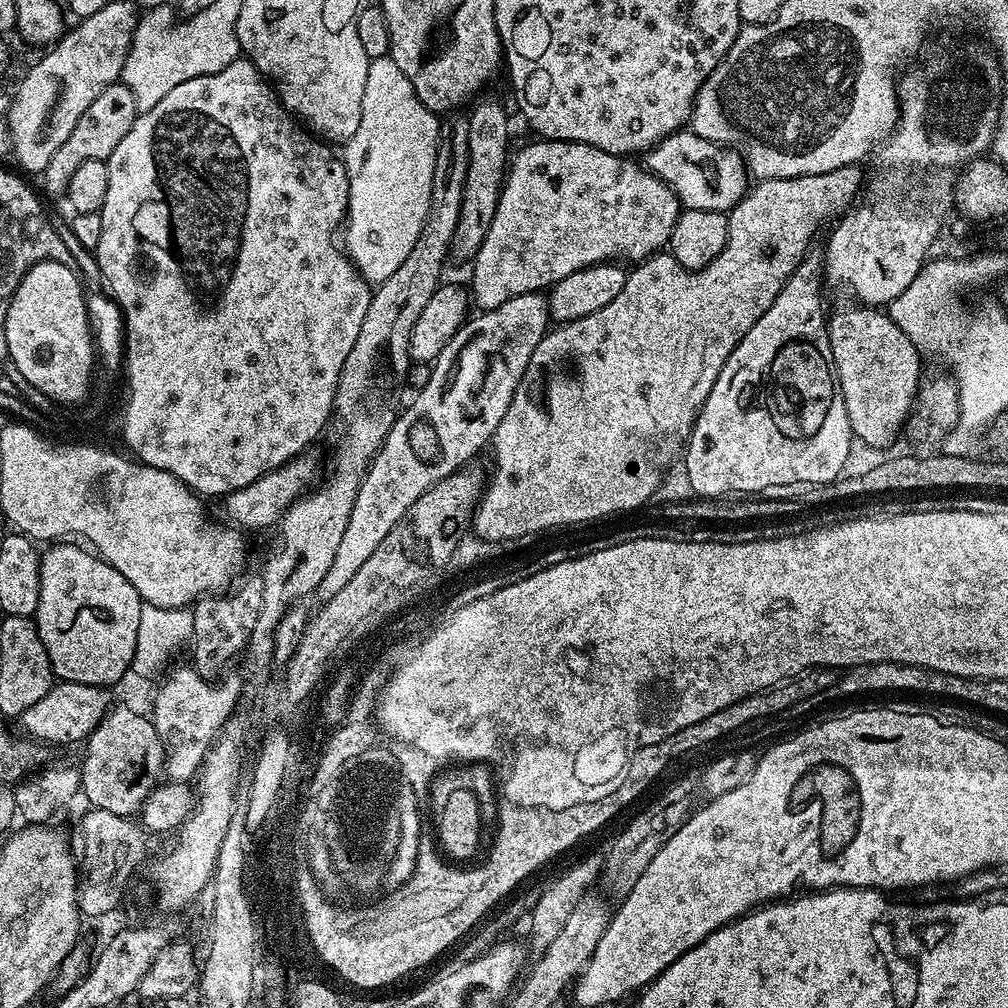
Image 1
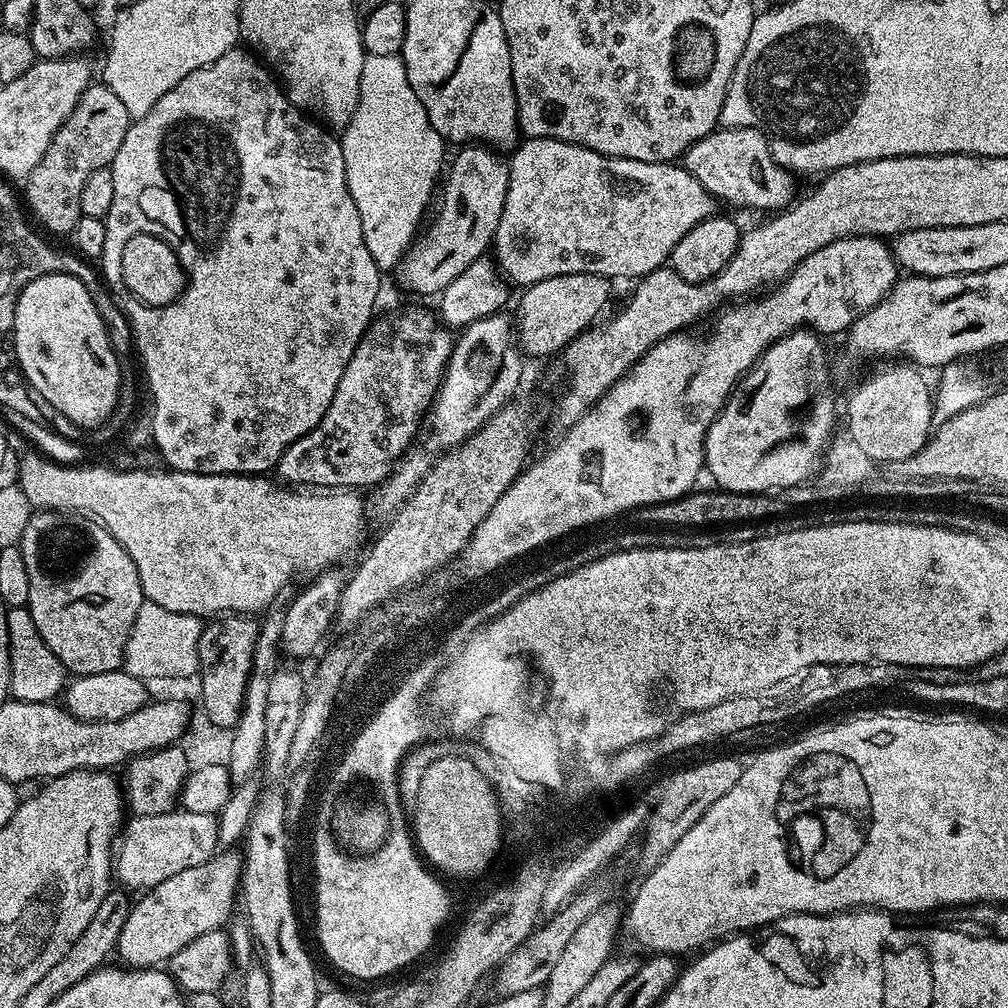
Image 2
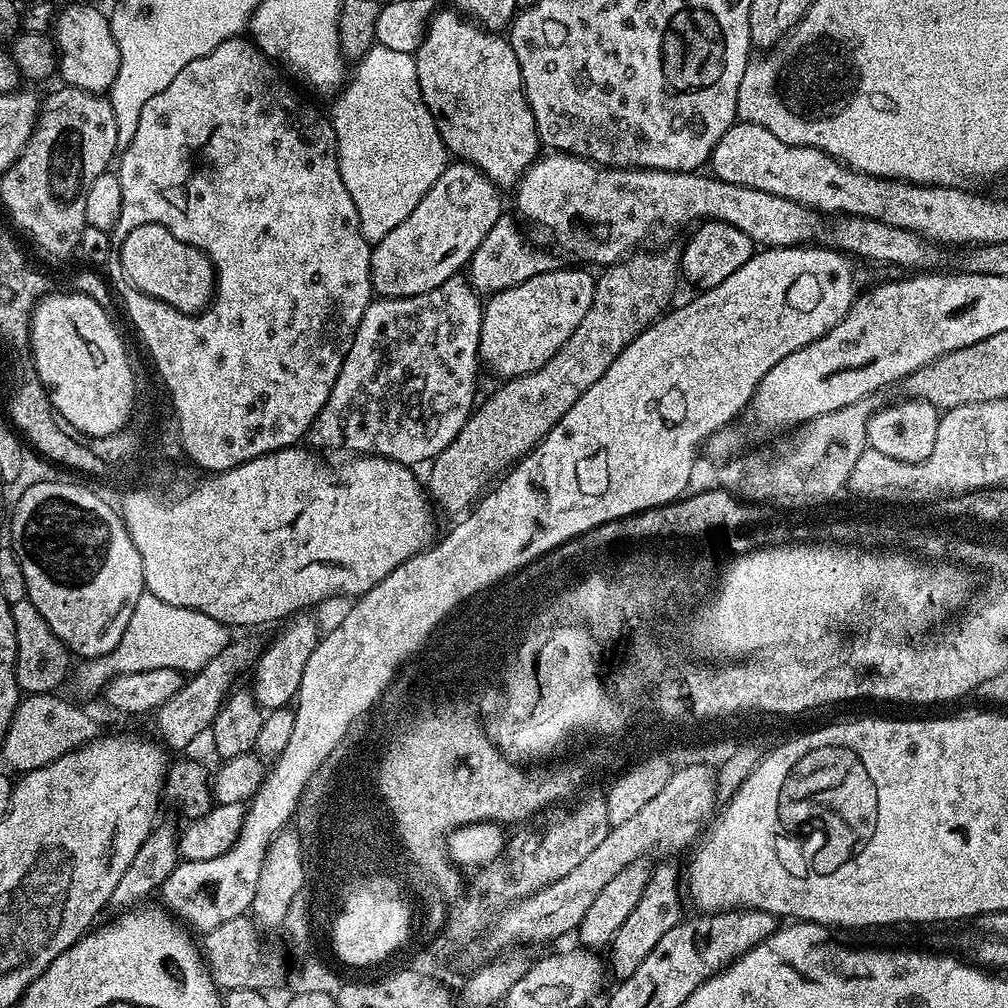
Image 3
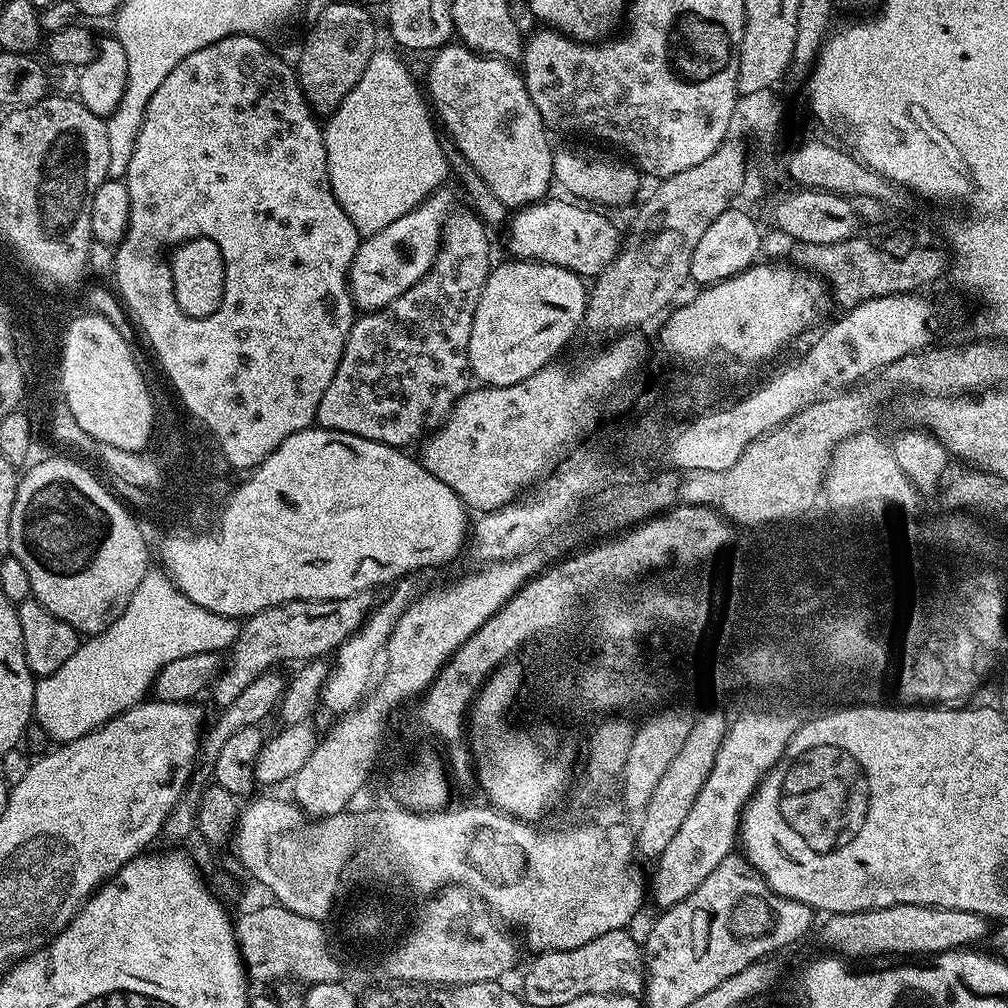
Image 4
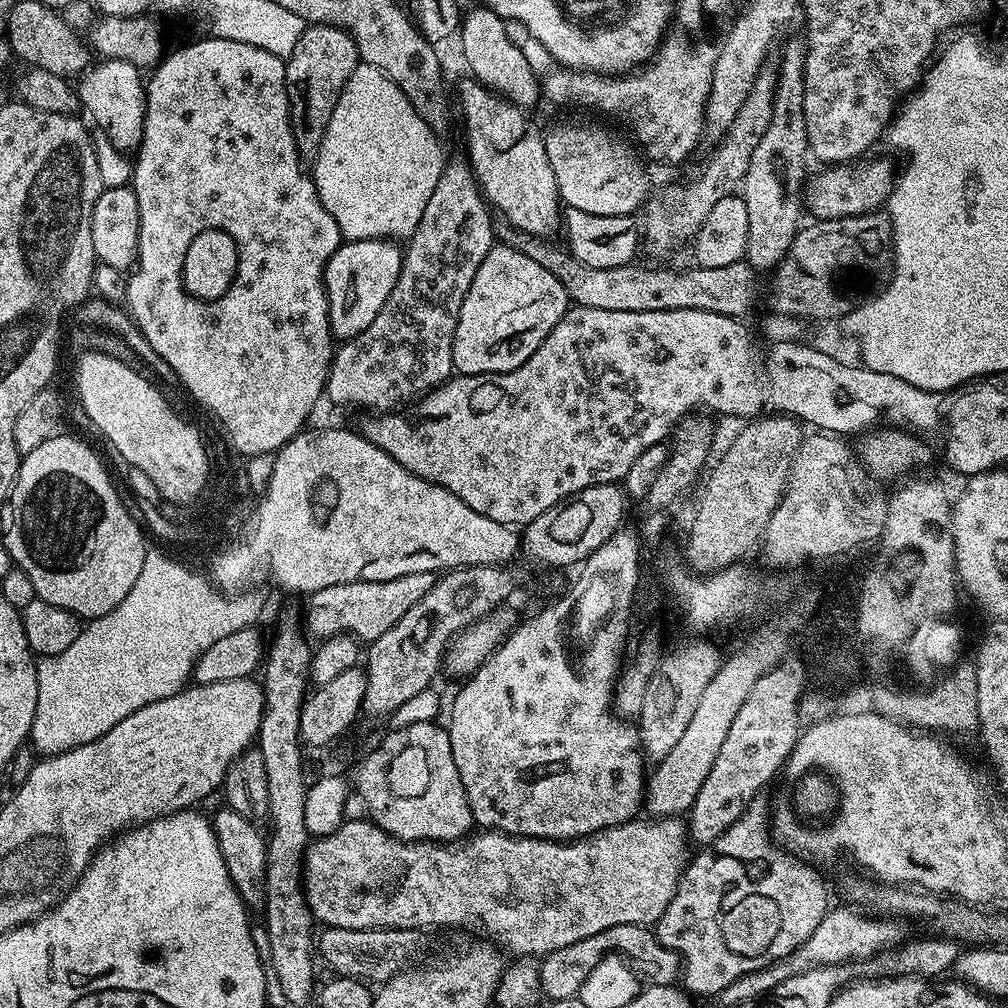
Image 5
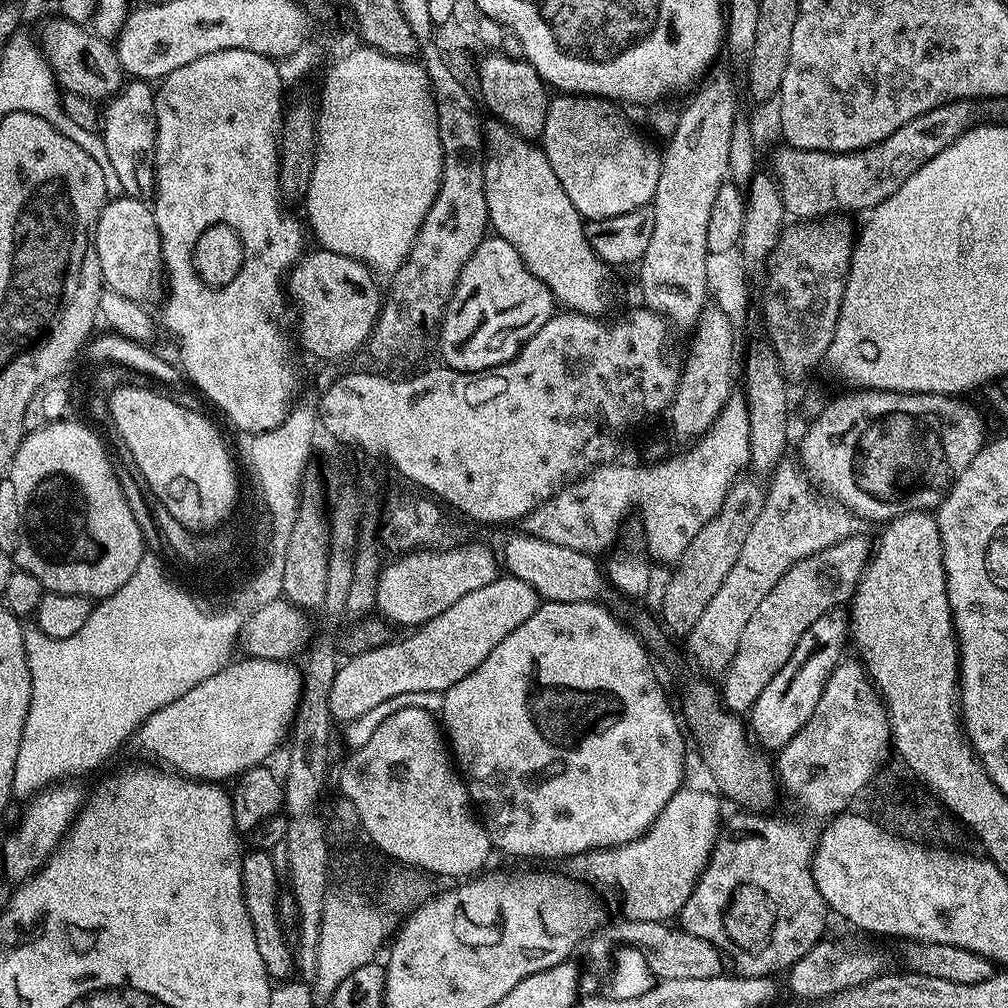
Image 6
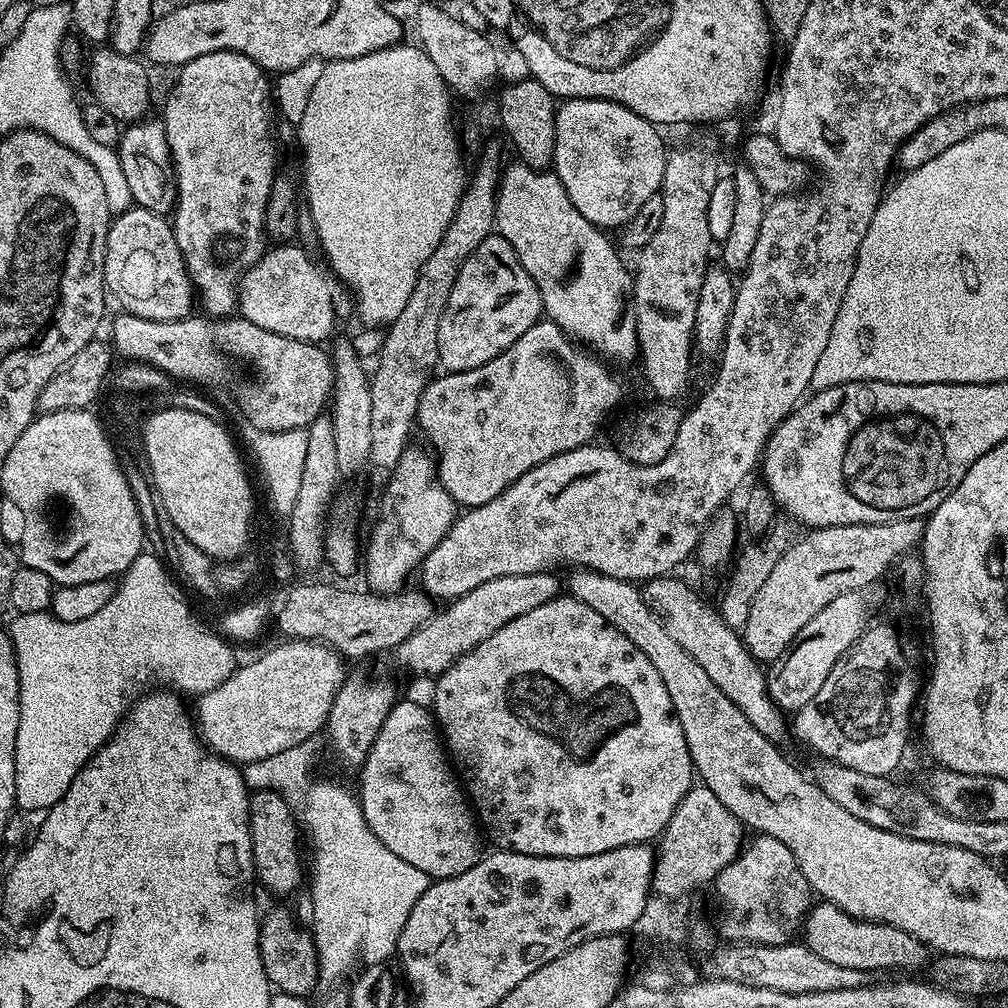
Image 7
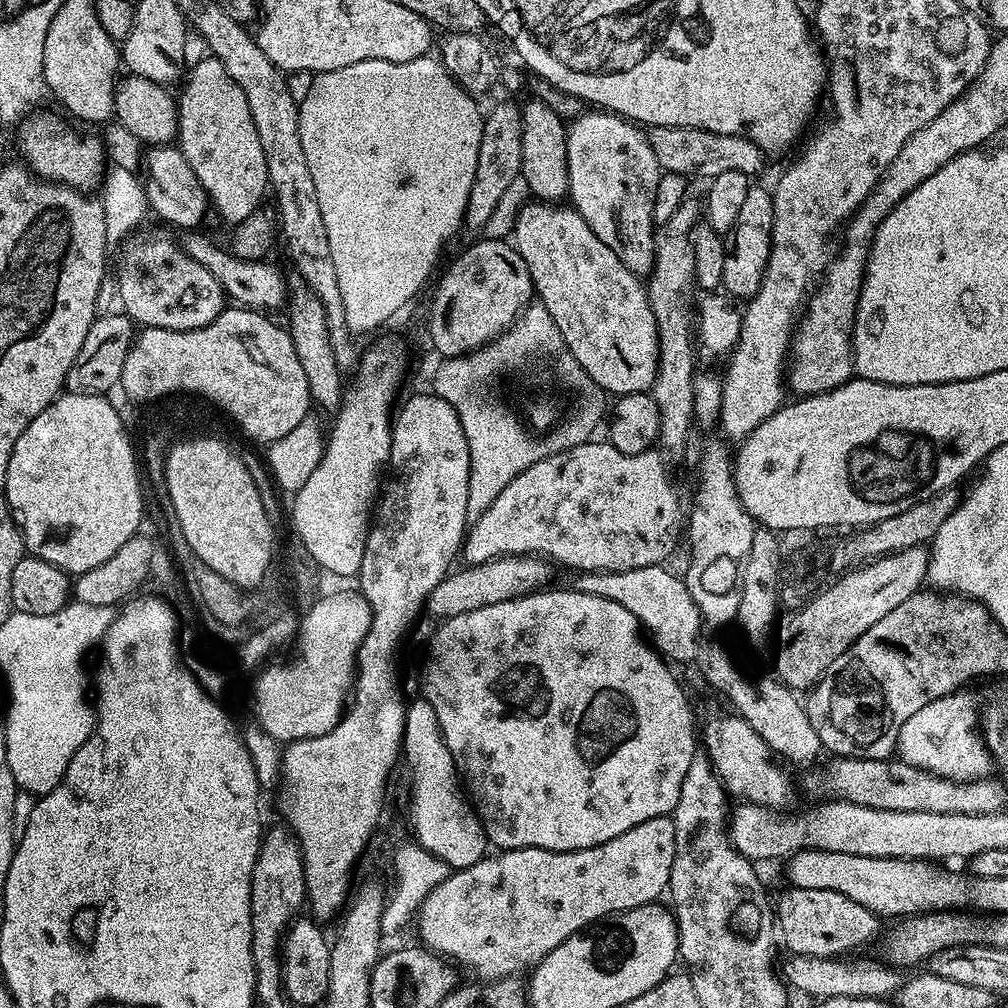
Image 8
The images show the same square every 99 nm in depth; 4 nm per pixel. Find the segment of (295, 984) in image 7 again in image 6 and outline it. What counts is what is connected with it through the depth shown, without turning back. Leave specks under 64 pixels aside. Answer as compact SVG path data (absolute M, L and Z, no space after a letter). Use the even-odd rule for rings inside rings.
M248 852L242 862L242 890L246 902L246 914L250 914L250 926L254 926L254 943L258 946L258 955L262 958L262 966L266 966L269 977L276 982L284 982L294 972L294 948L284 938L284 932L280 929L280 916L276 913L276 895L279 894L280 876L276 873L276 864L264 852Z

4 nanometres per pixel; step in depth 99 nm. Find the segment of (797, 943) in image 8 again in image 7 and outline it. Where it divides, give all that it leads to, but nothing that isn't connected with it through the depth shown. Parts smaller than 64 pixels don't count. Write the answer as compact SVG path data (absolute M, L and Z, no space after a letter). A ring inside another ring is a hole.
M816 902L809 907L802 925L802 940L818 958L826 958L834 966L846 966L865 974L892 972L901 968L901 973L912 974L915 968L929 963L930 949L921 940L915 940L906 930L889 924L876 924L873 920L859 920L846 914L838 906Z

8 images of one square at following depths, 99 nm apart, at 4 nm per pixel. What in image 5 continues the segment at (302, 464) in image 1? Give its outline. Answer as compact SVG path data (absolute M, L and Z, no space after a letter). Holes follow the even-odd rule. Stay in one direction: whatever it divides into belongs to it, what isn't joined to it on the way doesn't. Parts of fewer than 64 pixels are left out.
M460 158L460 160L449 159L438 178L438 186L434 186L434 194L430 194L430 202L426 202L426 210L422 210L422 218L418 222L418 226L412 231L411 236L407 237L406 247L403 249L402 270L398 274L398 282L394 286L394 290L390 290L390 298L386 298L386 306L382 306L378 318L374 318L374 322L370 322L370 326L366 326L366 330L362 330L362 334L343 341L335 349L332 366L328 369L326 400L332 404L337 404L340 408L372 408L368 410L376 414L383 414L399 409L401 406L411 405L417 398L423 397L424 393L432 391L433 388L449 379L454 372L452 347L454 346L454 330L458 326L462 302L474 282L474 274L478 274L478 266L482 266L482 258L486 258L486 254L493 246L494 216L481 193L480 185L476 182L476 173L472 171L472 165L464 158Z

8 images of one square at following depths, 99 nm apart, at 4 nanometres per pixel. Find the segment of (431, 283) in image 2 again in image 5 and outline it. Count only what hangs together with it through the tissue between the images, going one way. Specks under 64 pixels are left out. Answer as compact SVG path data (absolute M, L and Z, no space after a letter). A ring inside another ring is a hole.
M349 240L341 243L340 249L330 258L324 271L324 289L328 295L328 317L333 337L341 341L362 334L374 318L386 306L390 290L398 282L404 253L401 245L387 240Z

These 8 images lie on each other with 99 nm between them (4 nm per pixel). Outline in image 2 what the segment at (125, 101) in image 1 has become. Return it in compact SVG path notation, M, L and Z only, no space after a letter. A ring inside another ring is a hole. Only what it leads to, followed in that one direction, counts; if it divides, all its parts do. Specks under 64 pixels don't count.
M93 82L88 85L76 108L68 115L66 122L62 122L58 134L54 134L50 146L46 146L46 154L42 154L42 160L38 162L38 166L34 166L34 170L22 184L27 211L33 217L36 215L40 219L41 229L49 228L52 232L64 232L64 234L71 234L76 229L80 217L82 186L86 186L86 178L90 178L94 170L102 170L111 165L112 159L118 154L118 146L122 146L122 138L126 138L129 123L126 106L122 106L121 100L114 95L114 90L110 90L103 82Z

